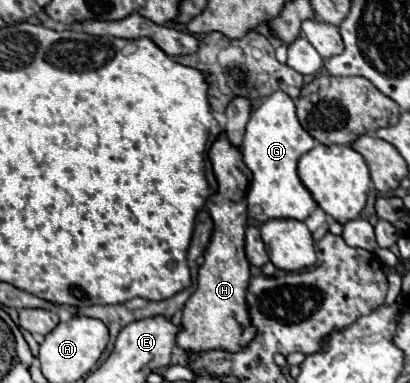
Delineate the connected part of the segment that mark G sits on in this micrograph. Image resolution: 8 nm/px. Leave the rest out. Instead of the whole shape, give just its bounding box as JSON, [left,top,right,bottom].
[242,91,318,223]

